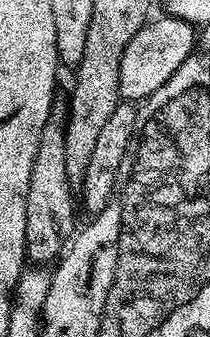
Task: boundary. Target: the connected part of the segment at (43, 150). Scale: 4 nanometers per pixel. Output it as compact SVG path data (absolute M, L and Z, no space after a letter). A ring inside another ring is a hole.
M51 112L39 135L38 154L34 159L34 168L31 171L30 183L27 189L27 219L25 254L34 263L48 263L63 252L62 239L73 234L74 228L74 201L72 186L66 175L66 145L65 127L67 122L63 114Z

